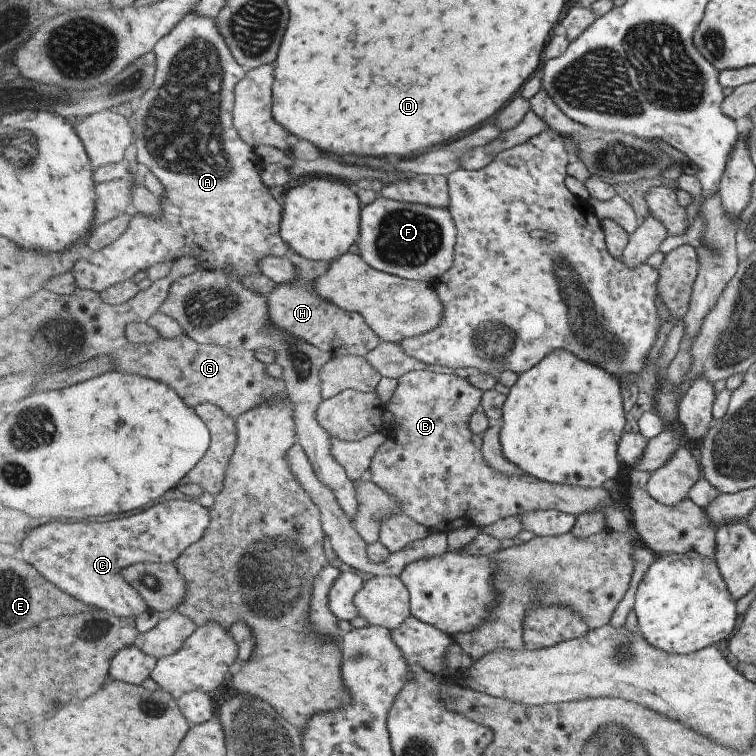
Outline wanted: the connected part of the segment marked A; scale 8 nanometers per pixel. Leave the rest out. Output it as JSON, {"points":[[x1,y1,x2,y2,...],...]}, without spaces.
{"points":[[195,6,191,10,191,14,187,14,187,18,183,18,183,22,155,46,154,52,158,59,158,66,154,85,151,86,149,92,135,106,133,118,131,118,136,136,134,140,137,150,136,160,140,162,145,171,150,171,164,185,163,196,165,198,160,202,161,208,163,208,163,218,161,220,153,220,153,218,147,218,145,214,139,214,136,209,132,209,133,220,129,224,127,232,121,238,115,240,113,244,105,246,103,250,93,251,91,257,83,258,74,267,72,273,75,276,75,284,77,284,79,289,102,293,110,289,111,286,119,285,121,282,130,280,135,274,139,274,143,270,147,271,151,269,151,266,159,265,159,262,175,262,177,258,183,258,183,256,197,258,199,268,223,270,231,279,243,283,246,277,263,273,260,269,261,259,265,257,285,257,292,250,292,246,282,237,282,234,279,234,283,220,284,206,281,206,277,202,277,198,271,194,269,186,263,182,261,170,264,163,255,154,254,146,243,140,242,135,239,134,238,127,235,127,234,123,234,106,238,82,241,82,248,75,249,71,237,62,231,47,227,44,226,38,223,38,222,31,219,30,217,20,207,16,201,16,197,10,198,8]]}

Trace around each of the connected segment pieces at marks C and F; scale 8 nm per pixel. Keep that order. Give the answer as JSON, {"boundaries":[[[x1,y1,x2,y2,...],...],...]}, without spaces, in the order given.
{"boundaries":[[[169,500,162,504,155,504,148,510,135,514,131,518,123,520,111,520,111,522,59,522,59,520,42,521,42,525,28,533,15,533,9,543,12,549,25,562,35,566,49,582,66,591,73,598,81,600,89,609,98,609,114,617,139,616,148,612,147,602,142,595,123,577,123,571,147,562,147,564,159,564,161,562,174,562,179,559,192,545,195,545,210,528,210,510,201,506,199,502,191,500]],[[379,196,362,208,359,256,377,270,404,279,437,282,454,265,458,225,448,209]]]}

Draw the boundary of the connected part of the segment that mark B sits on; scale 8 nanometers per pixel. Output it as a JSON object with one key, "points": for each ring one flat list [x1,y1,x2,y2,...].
{"points":[[411,371,399,380,398,389,387,405,393,421,387,427,384,443,376,450,368,475,375,484,400,500,405,515,427,526,432,532,448,532,472,526,480,532,501,519,517,517,532,510,557,509,574,515,605,511,615,506,615,498,605,488,553,484,531,475,507,476,496,471,473,444,471,417,481,409,484,392,469,378,429,371]]}

